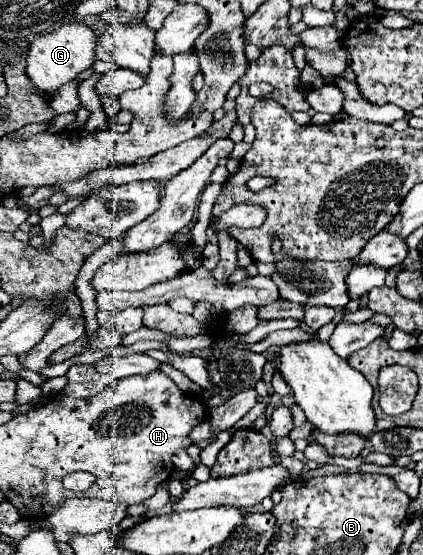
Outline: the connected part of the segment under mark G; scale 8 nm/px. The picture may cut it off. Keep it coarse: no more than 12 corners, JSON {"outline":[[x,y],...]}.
{"outline":[[72,21],[36,37],[26,73],[54,93],[96,61],[96,31]]}

